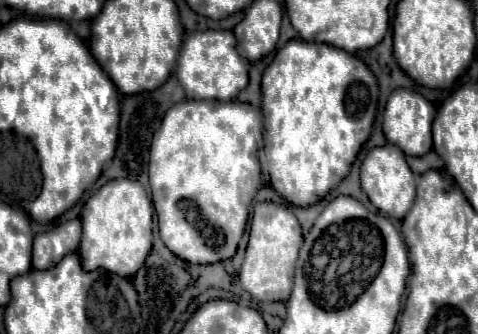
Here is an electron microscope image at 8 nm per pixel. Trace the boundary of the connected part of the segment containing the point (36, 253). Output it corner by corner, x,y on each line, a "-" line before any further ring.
69,220
57,226
51,232
37,234
33,240
33,268
45,270
53,268
61,256
67,256
69,252
77,250
77,244
81,240
81,222

